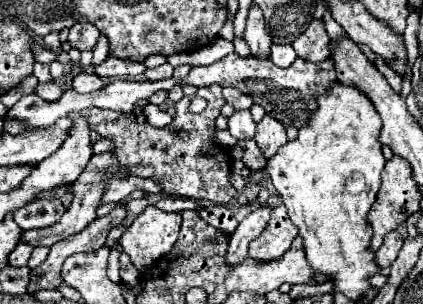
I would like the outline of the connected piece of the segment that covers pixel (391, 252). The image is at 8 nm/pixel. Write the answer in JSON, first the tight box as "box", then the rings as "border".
{"box":[376,231,404,267],"border":[[[390,231],[390,233],[384,237],[382,247],[376,251],[376,263],[378,263],[380,267],[390,267],[392,261],[398,257],[398,251],[400,251],[402,243],[404,243],[404,239],[400,237],[400,233]]]}

